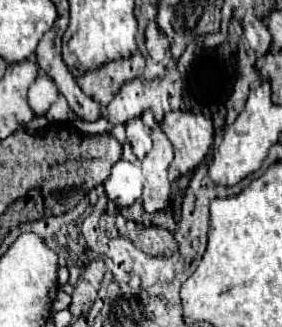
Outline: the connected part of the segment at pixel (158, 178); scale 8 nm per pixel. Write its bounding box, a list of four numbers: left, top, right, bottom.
[142,111,174,213]

